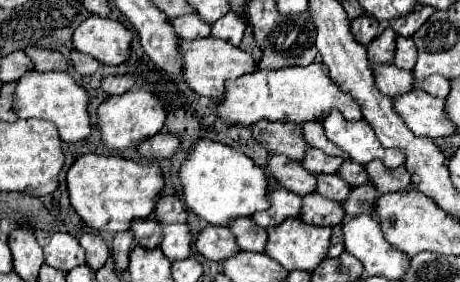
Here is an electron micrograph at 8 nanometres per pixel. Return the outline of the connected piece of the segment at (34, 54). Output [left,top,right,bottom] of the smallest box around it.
[25,47,67,71]

